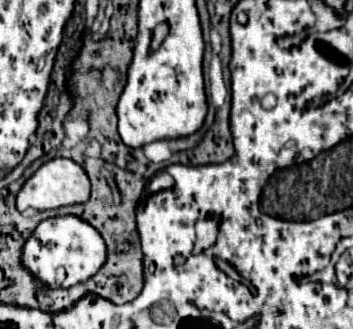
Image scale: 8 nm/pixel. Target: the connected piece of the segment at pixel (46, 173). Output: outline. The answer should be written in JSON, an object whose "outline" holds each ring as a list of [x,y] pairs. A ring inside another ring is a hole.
{"outline":[[[50,159],[22,185],[16,197],[16,207],[18,211],[24,211],[28,207],[36,211],[46,211],[46,209],[56,209],[62,205],[86,203],[88,197],[90,197],[90,181],[86,171],[72,159]]]}

